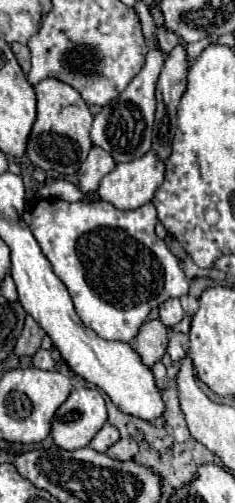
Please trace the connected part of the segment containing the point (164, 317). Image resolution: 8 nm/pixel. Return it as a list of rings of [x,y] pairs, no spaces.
[[[170,298],[170,300],[166,300],[160,306],[160,320],[168,328],[172,328],[174,324],[178,324],[182,320],[182,316],[184,316],[184,310],[182,310],[178,298]]]

